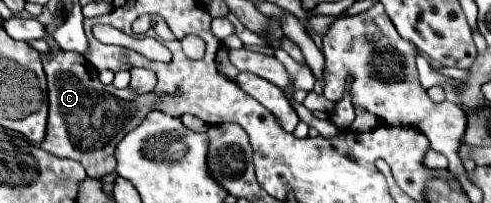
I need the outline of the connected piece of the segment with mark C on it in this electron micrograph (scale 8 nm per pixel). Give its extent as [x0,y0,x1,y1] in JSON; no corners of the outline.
[40,51,158,177]

